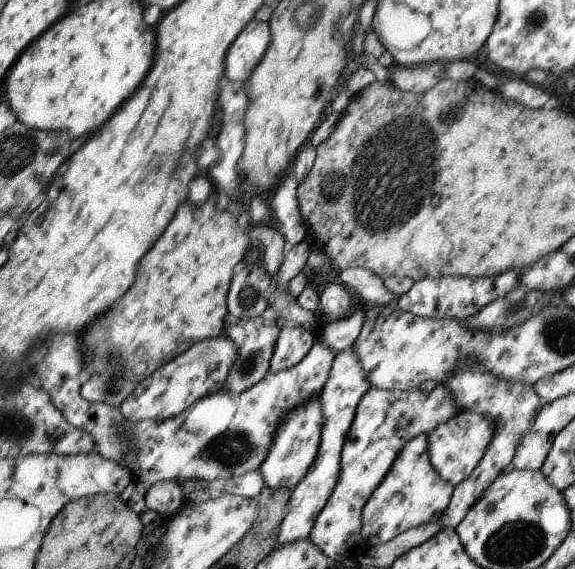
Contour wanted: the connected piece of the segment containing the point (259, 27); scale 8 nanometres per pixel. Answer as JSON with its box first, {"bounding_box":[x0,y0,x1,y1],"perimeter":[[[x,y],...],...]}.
{"bounding_box":[228,20,270,82],"perimeter":[[[252,20],[252,26],[240,34],[240,42],[232,46],[232,54],[228,54],[228,78],[236,82],[248,80],[256,64],[262,60],[266,48],[270,44],[270,28],[268,22]]]}

